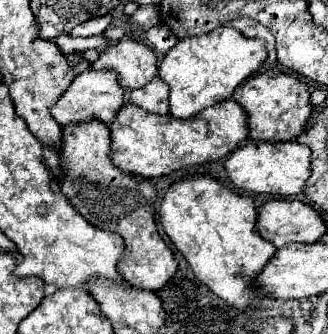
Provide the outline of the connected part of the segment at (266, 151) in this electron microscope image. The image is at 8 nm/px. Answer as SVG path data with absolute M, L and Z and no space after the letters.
M251 141L243 147L237 147L231 153L231 157L225 163L225 169L231 183L239 191L291 197L291 195L303 193L305 189L305 181L311 175L309 157L311 157L311 151L297 141L287 141L287 143L265 143L265 141L253 143Z

